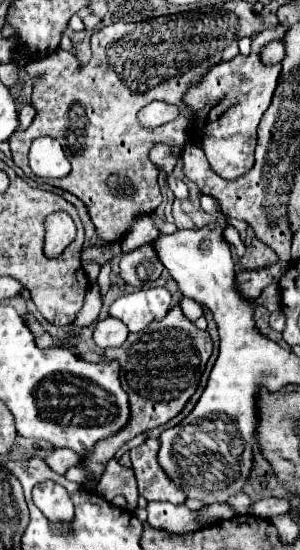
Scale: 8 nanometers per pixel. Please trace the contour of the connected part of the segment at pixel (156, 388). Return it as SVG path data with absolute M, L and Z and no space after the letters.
M179 305L173 307L165 319L151 323L139 333L129 333L121 347L105 349L107 361L117 359L121 363L121 385L129 393L131 421L119 435L99 441L99 447L95 447L95 455L91 455L91 463L87 463L85 469L99 479L107 461L115 457L121 445L131 441L135 435L165 425L179 415L199 385L211 349L213 345L209 333L199 331L195 323L183 315Z

